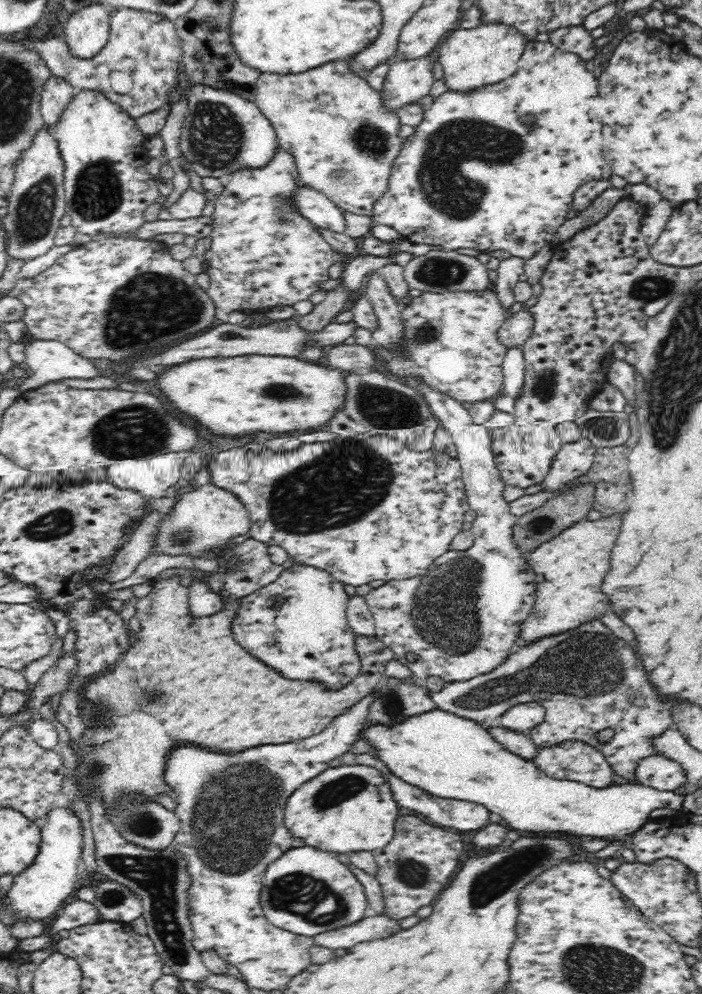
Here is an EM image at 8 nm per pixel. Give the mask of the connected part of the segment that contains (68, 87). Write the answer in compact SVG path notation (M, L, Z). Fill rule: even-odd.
M53 74L46 80L41 92L40 112L48 128L53 129L58 124L62 112L77 92L69 82Z

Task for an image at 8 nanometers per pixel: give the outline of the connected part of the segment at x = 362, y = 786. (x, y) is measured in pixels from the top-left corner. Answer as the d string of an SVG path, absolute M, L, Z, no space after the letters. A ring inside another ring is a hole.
M360 764L343 765L329 767L294 790L286 802L283 824L290 835L302 838L306 846L347 855L352 852L372 852L384 848L393 839L399 819L398 808L387 778L378 769Z

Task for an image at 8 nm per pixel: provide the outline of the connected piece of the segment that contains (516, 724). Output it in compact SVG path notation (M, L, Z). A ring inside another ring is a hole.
M527 702L511 706L496 722L511 732L528 734L545 719L545 708L537 702Z

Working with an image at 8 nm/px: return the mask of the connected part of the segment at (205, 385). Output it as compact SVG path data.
M234 356L202 358L166 370L158 388L188 414L196 414L214 434L246 436L252 432L292 432L328 424L346 402L348 388L341 369L318 365L302 357Z

